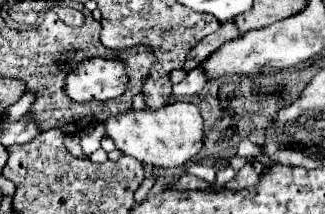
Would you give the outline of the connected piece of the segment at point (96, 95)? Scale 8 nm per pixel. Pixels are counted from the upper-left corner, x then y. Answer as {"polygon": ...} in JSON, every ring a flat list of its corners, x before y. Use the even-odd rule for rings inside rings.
{"polygon":[[92,58,66,76,64,92,75,102,108,102,118,98,126,90,126,84,128,76,120,60]]}

